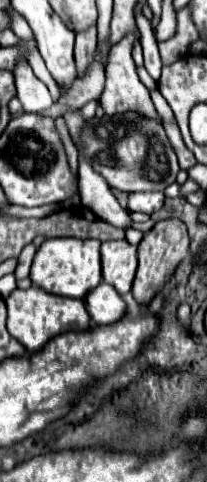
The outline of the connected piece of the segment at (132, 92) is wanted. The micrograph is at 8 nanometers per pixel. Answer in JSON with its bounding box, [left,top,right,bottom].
[100,35,162,123]

